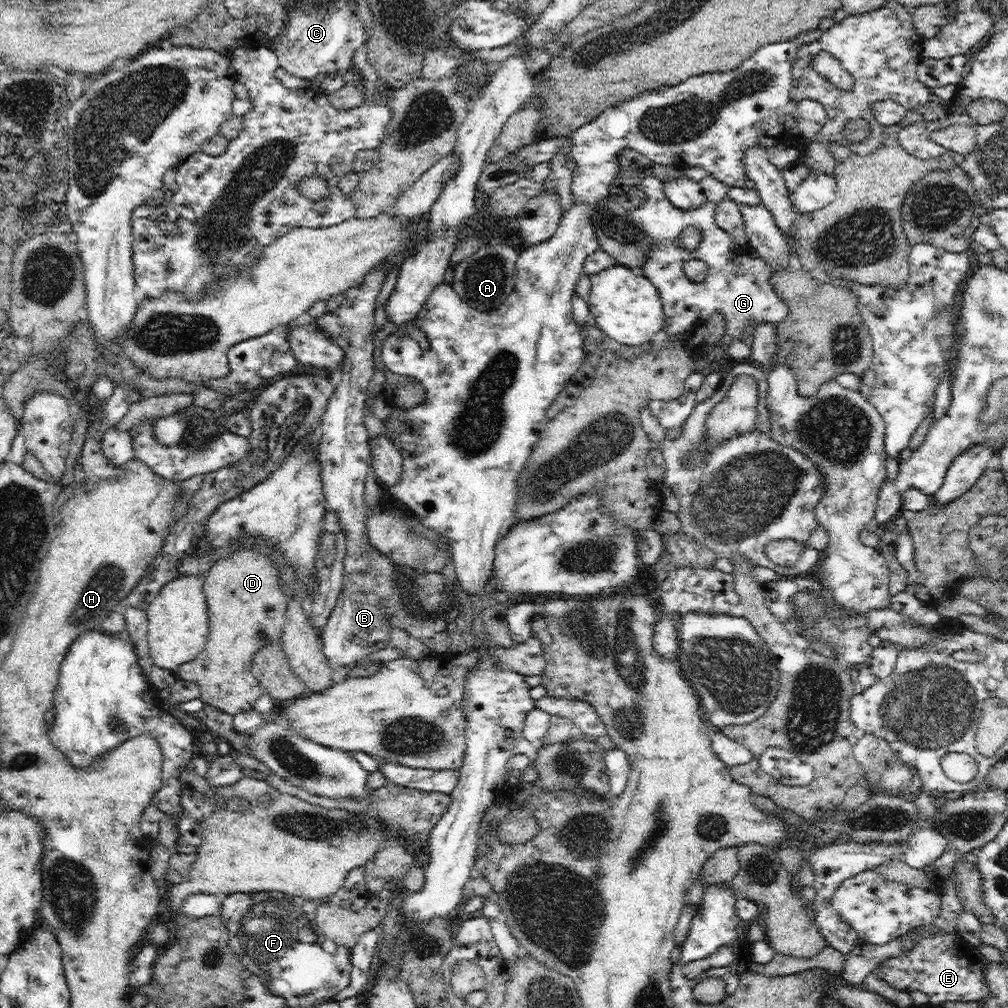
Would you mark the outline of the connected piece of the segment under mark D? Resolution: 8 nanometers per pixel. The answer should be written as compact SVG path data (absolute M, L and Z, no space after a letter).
M239 546L238 550L234 549L228 558L220 558L204 576L203 591L206 595L209 616L206 646L192 662L180 664L175 673L177 678L194 681L200 687L200 698L206 704L219 708L232 716L242 710L252 710L254 702L263 694L259 680L251 672L252 656L260 648L264 648L268 642L274 640L280 642L282 628L286 624L287 600L289 599L280 584L280 569L277 565L279 559L273 552L266 548L256 552L252 547L241 549Z

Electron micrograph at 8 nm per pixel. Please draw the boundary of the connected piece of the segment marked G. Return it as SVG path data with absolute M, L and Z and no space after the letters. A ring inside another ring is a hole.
M646 176L643 180L643 189L647 194L646 202L640 208L636 208L636 210L631 212L635 223L653 242L653 247L639 272L645 275L660 294L664 315L666 315L665 327L662 332L670 337L674 337L679 333L688 331L693 326L699 325L701 322L708 322L714 319L714 312L721 312L727 324L725 336L718 344L725 347L732 340L742 341L745 329L751 324L760 326L760 324L778 324L783 322L789 314L789 306L777 296L770 284L773 271L769 268L769 265L762 258L751 259L748 248L734 243L734 240L730 239L730 233L722 230L716 224L716 221L714 221L716 204L714 202L708 200L703 202L698 208L690 210L676 208L665 195L664 183L665 181L660 178ZM687 226L694 226L702 231L703 237L696 250L683 249L678 245L680 232ZM692 259L702 260L707 264L708 272L702 282L694 282L688 279L684 272L684 262Z

